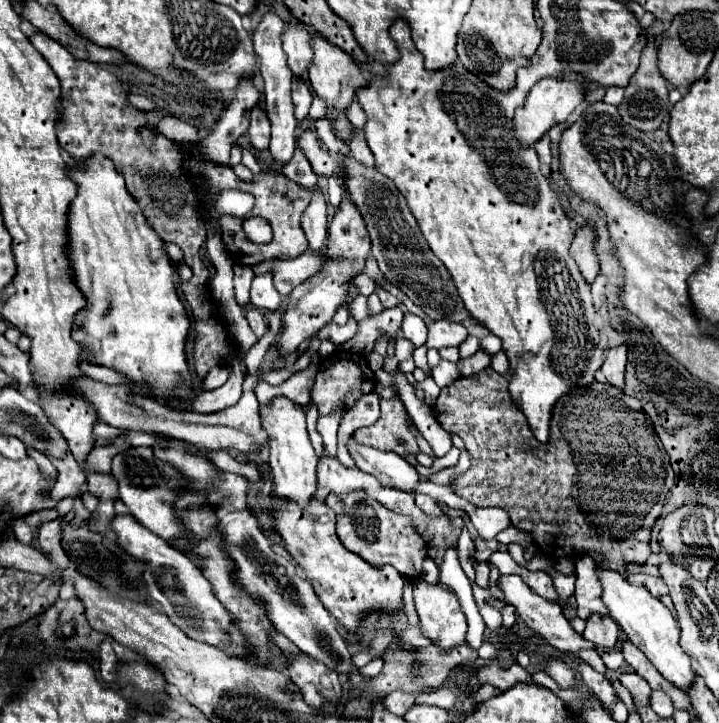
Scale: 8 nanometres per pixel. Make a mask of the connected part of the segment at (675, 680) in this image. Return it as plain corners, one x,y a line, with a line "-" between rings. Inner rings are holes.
597,569
597,575
601,579
603,585
603,603
609,609
609,615
617,621
617,625
623,629
623,633
627,635
627,639
639,647
645,657
653,663
653,667
669,681
673,683
677,689
681,689
683,693
689,691
689,687
693,685
697,673
691,667
689,655
681,649
679,645
679,623
675,621
675,617
667,611
667,607
655,599
643,585
631,585
627,579
623,579
619,573
615,571
603,571

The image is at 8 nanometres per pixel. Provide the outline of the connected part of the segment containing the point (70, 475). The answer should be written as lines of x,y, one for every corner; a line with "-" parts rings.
67,451
61,459
53,459
49,457
51,463
57,467
57,483
53,487
53,499
61,501
69,495
75,495
77,489
85,483
85,473
83,469
79,467
79,463
73,459
73,455

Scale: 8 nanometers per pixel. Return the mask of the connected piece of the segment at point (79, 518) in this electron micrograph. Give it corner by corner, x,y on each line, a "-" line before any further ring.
75,499
75,515
73,515
73,519
71,519
71,523
73,523
73,527
79,527
79,523
83,523
85,519
89,519
91,517
91,513
83,507
83,501
81,499

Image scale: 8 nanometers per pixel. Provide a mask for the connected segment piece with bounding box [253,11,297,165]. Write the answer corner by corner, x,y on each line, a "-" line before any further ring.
269,11
263,15
257,31
253,33
253,45
255,45
255,55
259,61
259,71
261,77
265,81
265,109
271,121
271,155
275,161
279,161
281,165
289,163
289,159
293,157
295,151
295,135
297,135
297,121
293,117
293,103
291,103
291,79
293,73
289,71
287,63
285,63
285,51
281,47
281,35
285,29
285,21
281,17
277,17
277,13

